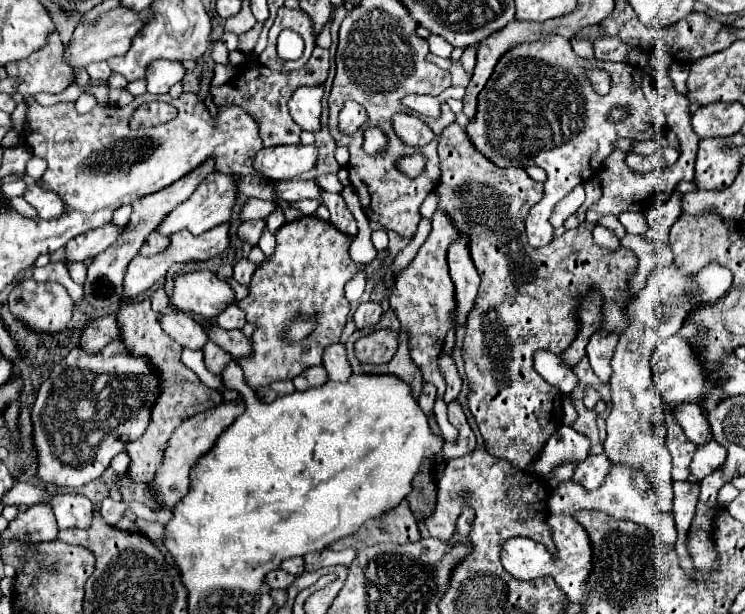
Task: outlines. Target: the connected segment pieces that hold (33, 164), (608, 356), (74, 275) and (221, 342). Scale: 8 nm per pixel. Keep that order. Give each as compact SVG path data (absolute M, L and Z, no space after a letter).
M32 156L28 160L28 164L26 164L26 174L32 176L34 180L40 180L40 176L44 174L44 170L46 170L46 160L42 160L42 158Z
M594 332L588 340L586 346L586 356L590 360L590 366L594 370L594 374L602 380L608 382L610 374L612 374L612 356L618 344L618 336L616 334L604 334L604 332Z
M72 262L72 266L68 266L68 272L70 272L70 278L82 286L84 284L84 278L86 278L86 266L82 262Z
M206 324L206 332L208 332L208 338L218 344L220 348L224 348L226 352L232 354L232 358L238 358L242 354L248 354L250 352L250 338L246 338L240 330L222 330L220 326L216 324Z

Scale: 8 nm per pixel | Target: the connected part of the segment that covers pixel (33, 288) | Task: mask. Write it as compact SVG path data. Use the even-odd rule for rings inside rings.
M26 278L14 286L14 290L8 296L8 304L10 304L10 312L16 318L24 320L26 326L40 328L50 334L58 334L68 326L68 322L72 318L72 308L74 308L72 298L62 284L42 284L32 278Z

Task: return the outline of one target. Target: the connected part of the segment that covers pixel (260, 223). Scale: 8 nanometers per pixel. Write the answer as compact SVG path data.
M248 220L248 222L242 222L240 228L238 228L238 236L244 242L256 246L260 236L262 236L262 232L264 232L264 226L266 226L266 220Z

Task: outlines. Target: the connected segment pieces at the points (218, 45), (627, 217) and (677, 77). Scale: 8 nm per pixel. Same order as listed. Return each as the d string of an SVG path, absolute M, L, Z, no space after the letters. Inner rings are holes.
M216 40L216 42L212 44L212 60L214 60L214 62L228 64L228 48L226 48L220 40Z
M624 212L618 216L620 223L626 228L628 234L644 235L648 230L648 224L645 216L639 212Z
M674 62L670 66L670 78L674 80L674 86L680 94L686 94L686 78L688 78L688 72L690 72L690 64L684 64L684 62Z

